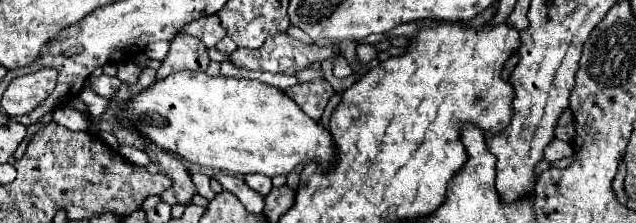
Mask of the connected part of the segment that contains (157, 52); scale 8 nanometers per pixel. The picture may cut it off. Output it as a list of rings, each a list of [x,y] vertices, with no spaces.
[[[157,41],[155,45],[147,47],[147,57],[155,59],[155,61],[163,61],[167,51],[169,51],[169,43],[167,41]]]

